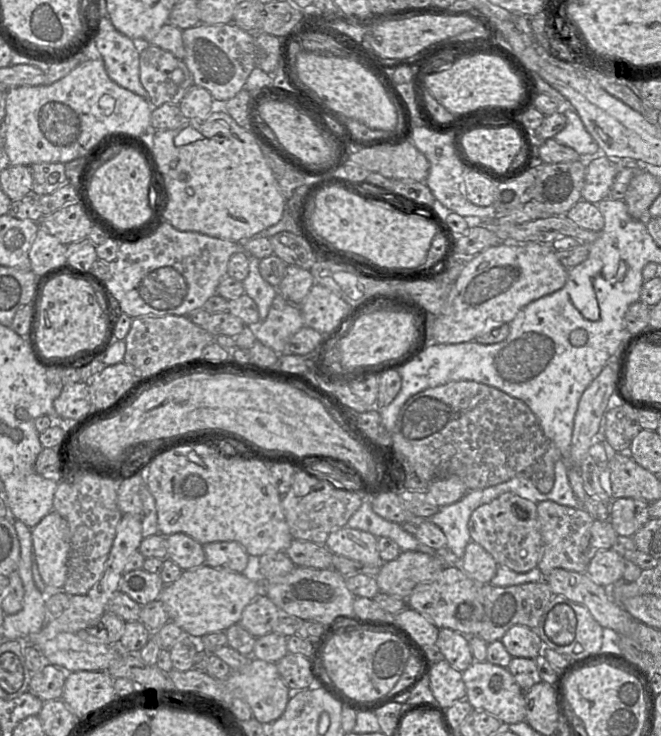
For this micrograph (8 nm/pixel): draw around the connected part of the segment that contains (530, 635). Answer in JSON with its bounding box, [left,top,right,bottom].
[501,625,543,659]

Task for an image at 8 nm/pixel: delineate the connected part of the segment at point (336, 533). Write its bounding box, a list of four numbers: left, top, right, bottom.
[325,526,381,566]

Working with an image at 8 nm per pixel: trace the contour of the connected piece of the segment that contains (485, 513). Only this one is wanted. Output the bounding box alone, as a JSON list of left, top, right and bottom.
[469,492,542,573]

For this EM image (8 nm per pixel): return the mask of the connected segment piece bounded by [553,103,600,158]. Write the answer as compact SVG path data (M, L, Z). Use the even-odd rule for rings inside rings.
M569 103L562 105L562 113L566 117L566 125L553 139L562 145L571 147L582 158L592 158L599 154L598 144L586 130L575 108Z

